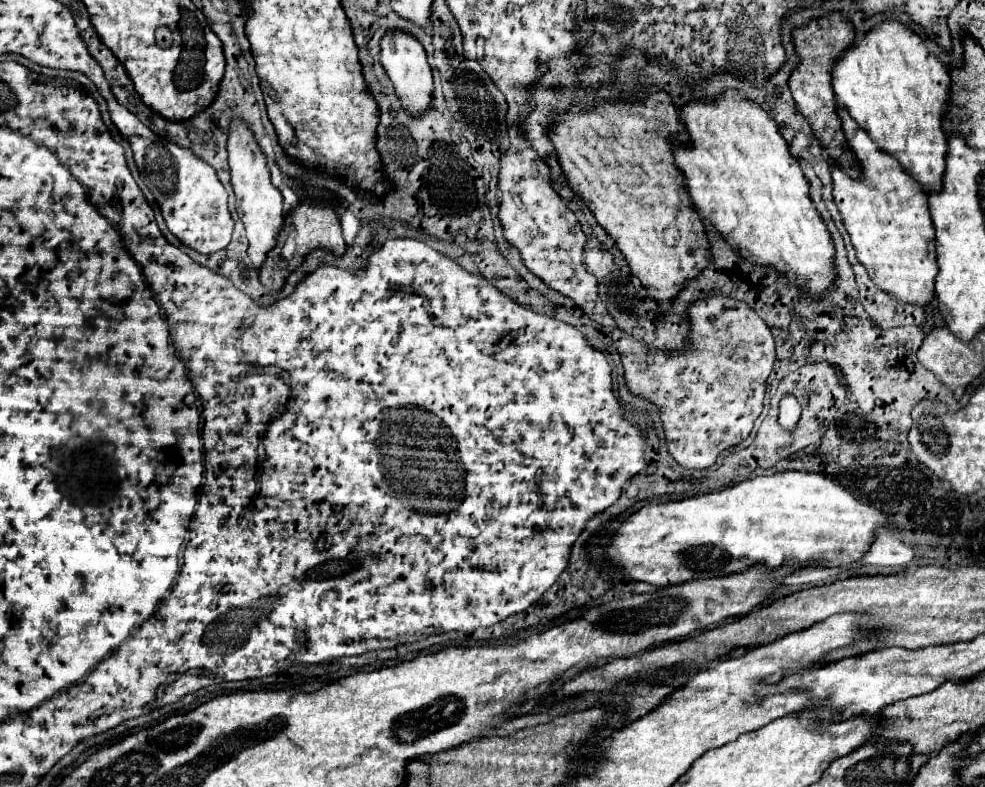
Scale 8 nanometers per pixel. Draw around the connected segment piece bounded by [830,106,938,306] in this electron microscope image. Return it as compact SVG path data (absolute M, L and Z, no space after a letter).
M836 108L848 146L862 168L860 178L850 178L836 162L832 166L834 202L842 214L852 246L860 264L868 270L872 282L890 292L896 300L924 306L934 296L934 278L938 274L934 250L934 226L928 214L926 192L902 170L900 162L880 150L872 138L852 120L846 108Z

